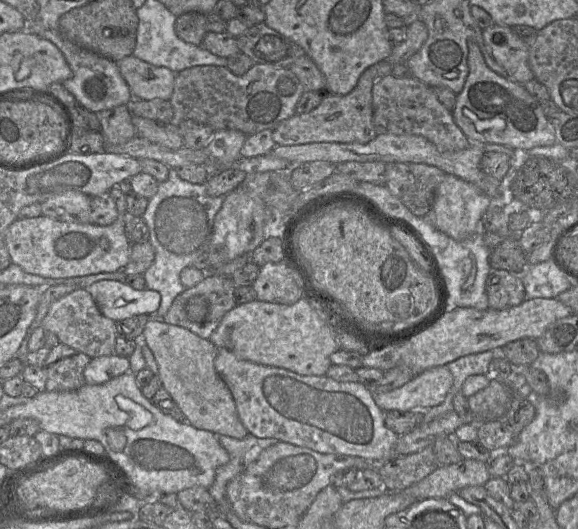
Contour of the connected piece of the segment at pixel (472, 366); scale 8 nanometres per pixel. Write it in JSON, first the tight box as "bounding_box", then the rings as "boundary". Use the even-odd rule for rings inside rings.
{"bounding_box":[447,351,501,394],"boundary":[[[485,351],[460,357],[447,364],[453,375],[452,394],[461,392],[464,381],[471,375],[487,375],[492,360],[501,357],[500,351]]]}

